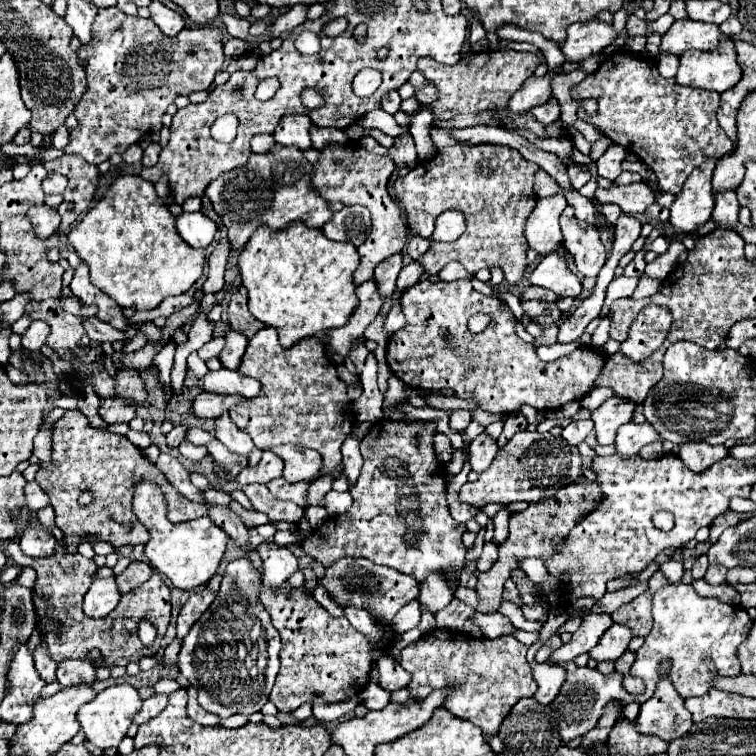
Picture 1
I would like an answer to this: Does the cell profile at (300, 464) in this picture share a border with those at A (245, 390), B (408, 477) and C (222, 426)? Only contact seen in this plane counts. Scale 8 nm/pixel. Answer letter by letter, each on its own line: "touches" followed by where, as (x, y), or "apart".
A: apart
B: apart
C: apart

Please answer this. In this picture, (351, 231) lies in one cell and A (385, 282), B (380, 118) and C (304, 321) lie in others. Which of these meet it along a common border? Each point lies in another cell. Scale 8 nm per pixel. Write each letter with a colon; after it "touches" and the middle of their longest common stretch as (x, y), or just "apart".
A: apart
B: apart
C: touches (337, 240)

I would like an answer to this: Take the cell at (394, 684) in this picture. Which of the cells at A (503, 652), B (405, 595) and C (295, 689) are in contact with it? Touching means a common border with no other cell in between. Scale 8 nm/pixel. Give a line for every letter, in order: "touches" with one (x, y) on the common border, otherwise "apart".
A: touches (405, 670)
B: apart
C: touches (379, 657)

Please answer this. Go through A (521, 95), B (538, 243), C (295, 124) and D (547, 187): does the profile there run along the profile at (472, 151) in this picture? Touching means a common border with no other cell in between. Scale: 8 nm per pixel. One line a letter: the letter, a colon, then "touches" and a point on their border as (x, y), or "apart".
A: apart
B: touches (525, 223)
C: apart
D: touches (533, 183)

